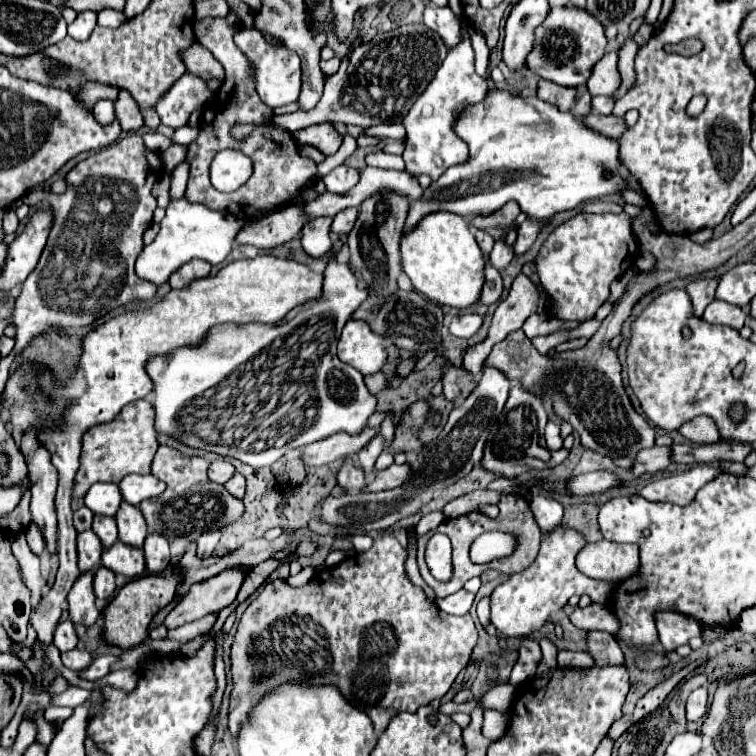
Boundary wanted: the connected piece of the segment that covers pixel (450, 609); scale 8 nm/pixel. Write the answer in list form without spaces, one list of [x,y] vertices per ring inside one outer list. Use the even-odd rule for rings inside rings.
[[[461,589],[461,591],[445,597],[445,599],[435,599],[435,603],[437,603],[437,607],[439,607],[441,611],[445,611],[445,613],[465,615],[465,613],[469,613],[469,609],[471,609],[471,605],[473,605],[473,599],[475,599],[473,593],[467,593],[465,589]]]

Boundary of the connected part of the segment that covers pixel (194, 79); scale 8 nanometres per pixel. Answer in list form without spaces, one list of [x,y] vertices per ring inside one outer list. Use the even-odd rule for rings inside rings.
[[[185,73],[167,91],[165,99],[161,99],[161,103],[157,103],[157,113],[159,113],[163,125],[179,129],[189,123],[189,117],[193,111],[207,107],[211,103],[211,99],[213,99],[213,95],[211,95],[207,83],[193,73]]]

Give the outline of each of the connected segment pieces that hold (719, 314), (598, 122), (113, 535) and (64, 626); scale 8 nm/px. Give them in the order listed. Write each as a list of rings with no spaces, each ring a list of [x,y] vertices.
[[[713,301],[707,305],[707,309],[703,313],[703,321],[711,323],[711,325],[727,325],[731,329],[741,329],[743,321],[745,321],[745,313],[737,305]]]
[[[589,113],[585,117],[581,117],[583,125],[593,129],[593,131],[599,131],[601,135],[605,135],[607,139],[619,139],[621,137],[621,131],[627,129],[625,121],[623,119],[617,119],[615,115],[597,115],[597,113]]]
[[[95,515],[95,519],[93,519],[93,531],[101,539],[103,547],[111,547],[117,541],[117,525],[115,525],[113,517]]]
[[[63,621],[63,623],[57,625],[53,643],[55,643],[55,647],[57,647],[61,653],[75,649],[75,645],[77,645],[77,633],[75,633],[71,621]]]

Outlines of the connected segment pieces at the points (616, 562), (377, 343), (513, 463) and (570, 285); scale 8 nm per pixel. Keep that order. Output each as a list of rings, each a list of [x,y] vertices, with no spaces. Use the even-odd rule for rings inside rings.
[[[599,541],[587,543],[585,549],[577,555],[577,567],[593,577],[621,583],[639,571],[639,546],[637,544]]]
[[[349,319],[339,339],[339,359],[355,367],[361,375],[379,373],[387,361],[383,339],[365,321]]]
[[[515,383],[509,391],[509,399],[501,413],[501,419],[497,421],[497,427],[493,427],[493,431],[489,433],[485,455],[481,461],[483,467],[491,473],[499,473],[507,479],[515,479],[529,469],[549,469],[563,463],[569,457],[569,449],[561,447],[559,451],[551,451],[545,445],[545,437],[543,437],[545,423],[547,423],[547,413],[541,397],[523,389],[521,383]]]
[[[579,213],[555,227],[533,259],[539,281],[551,299],[547,313],[559,321],[589,321],[597,309],[607,301],[611,283],[633,265],[639,253],[637,241],[631,233],[631,217],[623,213],[585,215]]]

